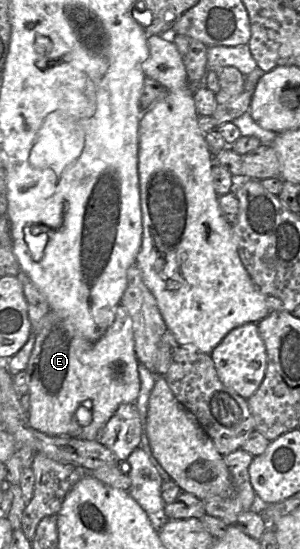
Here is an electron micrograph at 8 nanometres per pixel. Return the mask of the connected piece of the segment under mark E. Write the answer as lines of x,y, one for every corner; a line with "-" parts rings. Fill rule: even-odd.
118,305
114,309
115,318
113,323
106,330
105,334
96,342
90,342
84,339
74,328
74,326
69,322
67,318
64,318
61,313
50,310
40,322
40,329
33,331
35,333
35,344
33,346
26,371
29,375
29,387
28,393
30,396
30,408
27,410
30,425
41,433
49,436
59,436
59,437
76,437
82,432
82,427
90,425
94,429
100,431
104,428
108,420
113,416
117,408
121,404
125,403
135,403
137,400
139,390
140,390
140,380
138,374
138,360
135,355
134,348
134,337
132,330
132,319
128,314
127,310
122,305
-
85,404
85,408
89,409
91,413
91,422
88,425
82,425
78,422
76,418
77,410

